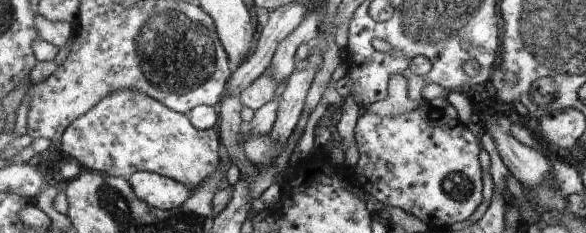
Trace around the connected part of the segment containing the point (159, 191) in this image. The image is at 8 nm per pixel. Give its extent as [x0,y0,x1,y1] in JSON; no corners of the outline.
[129,171,192,211]

